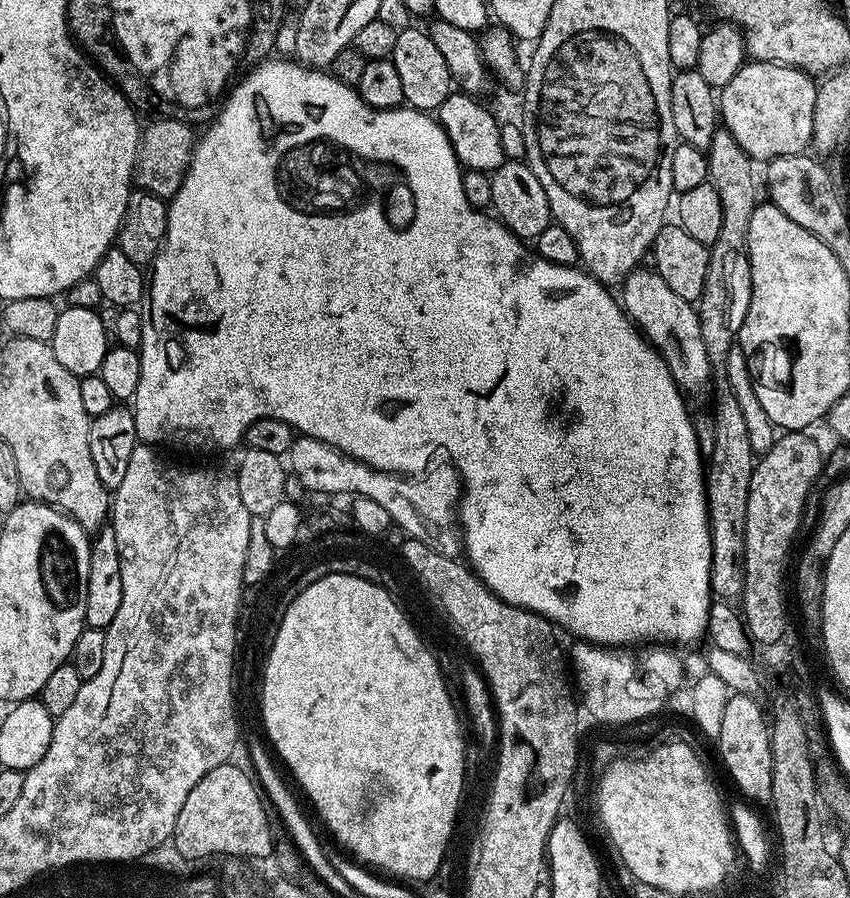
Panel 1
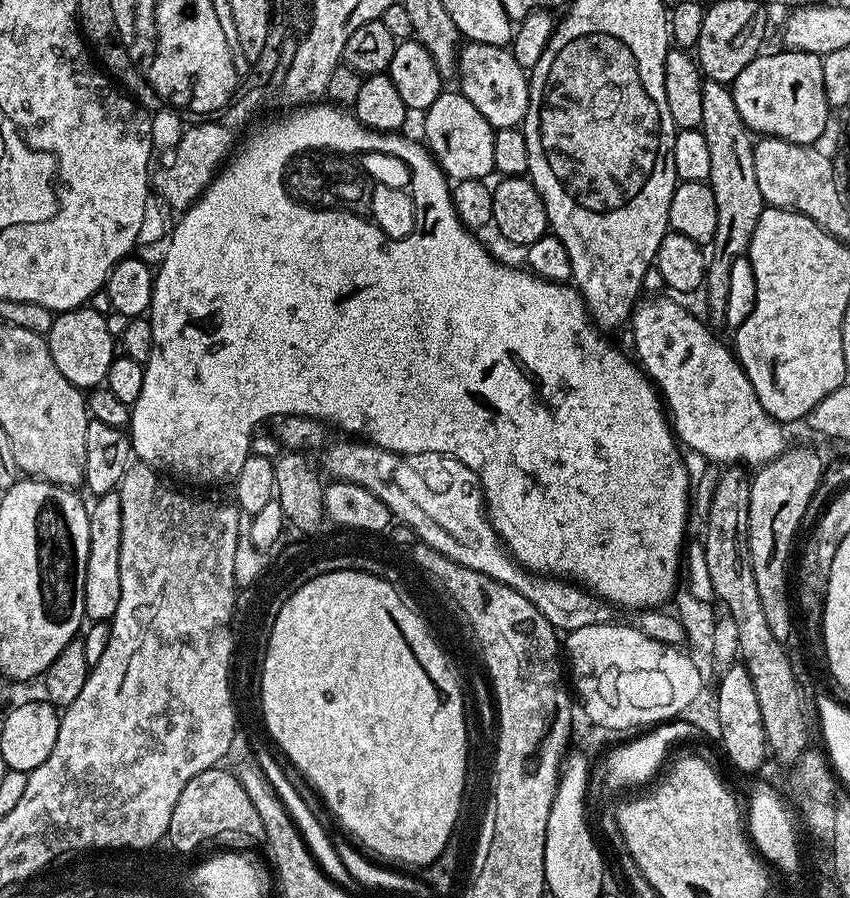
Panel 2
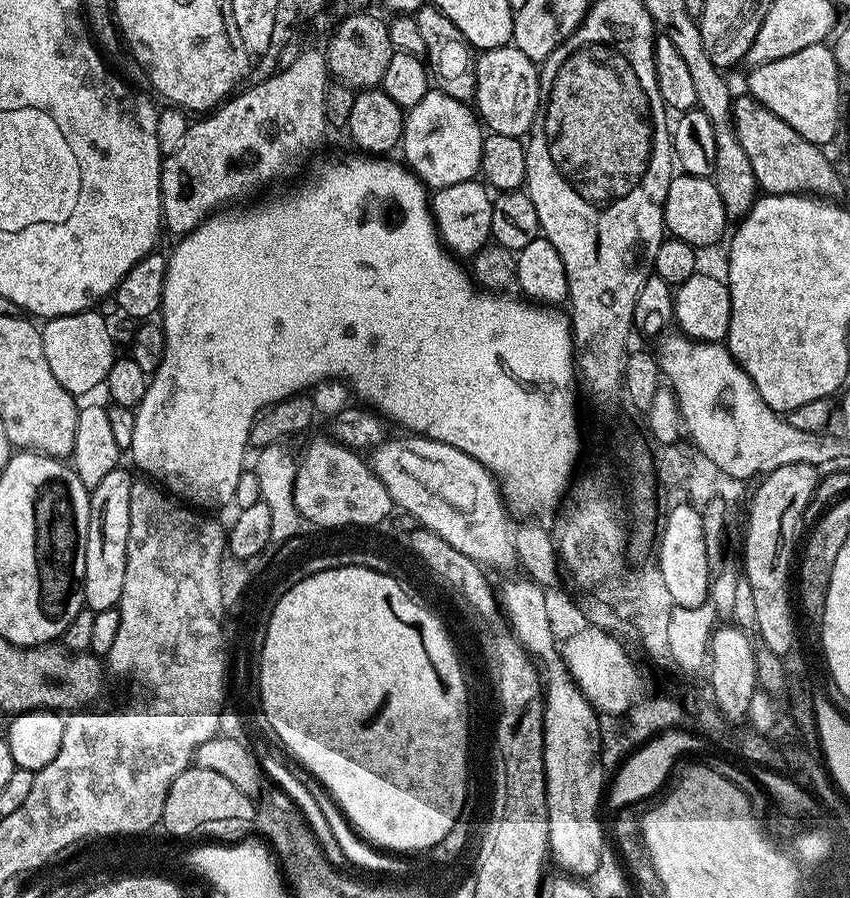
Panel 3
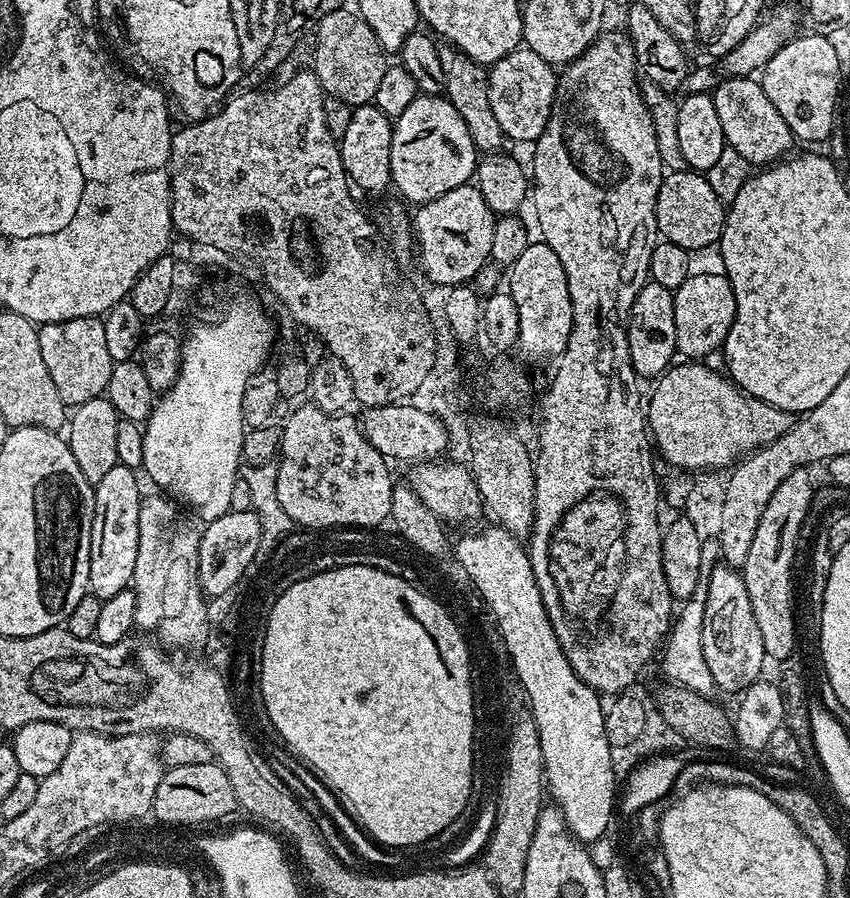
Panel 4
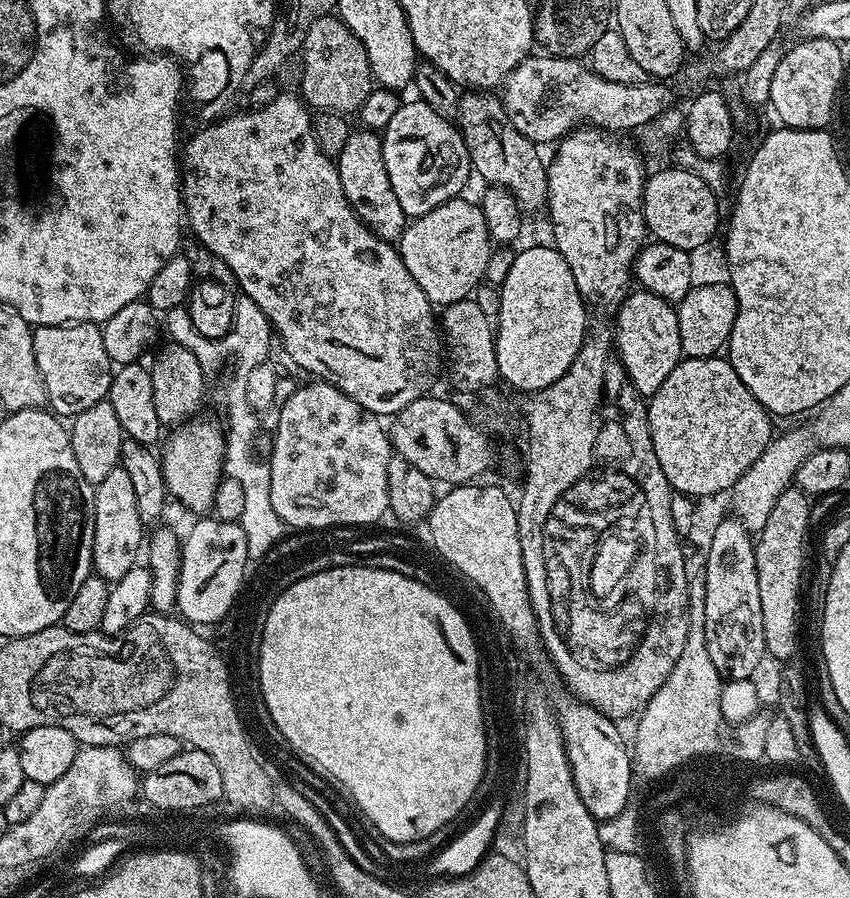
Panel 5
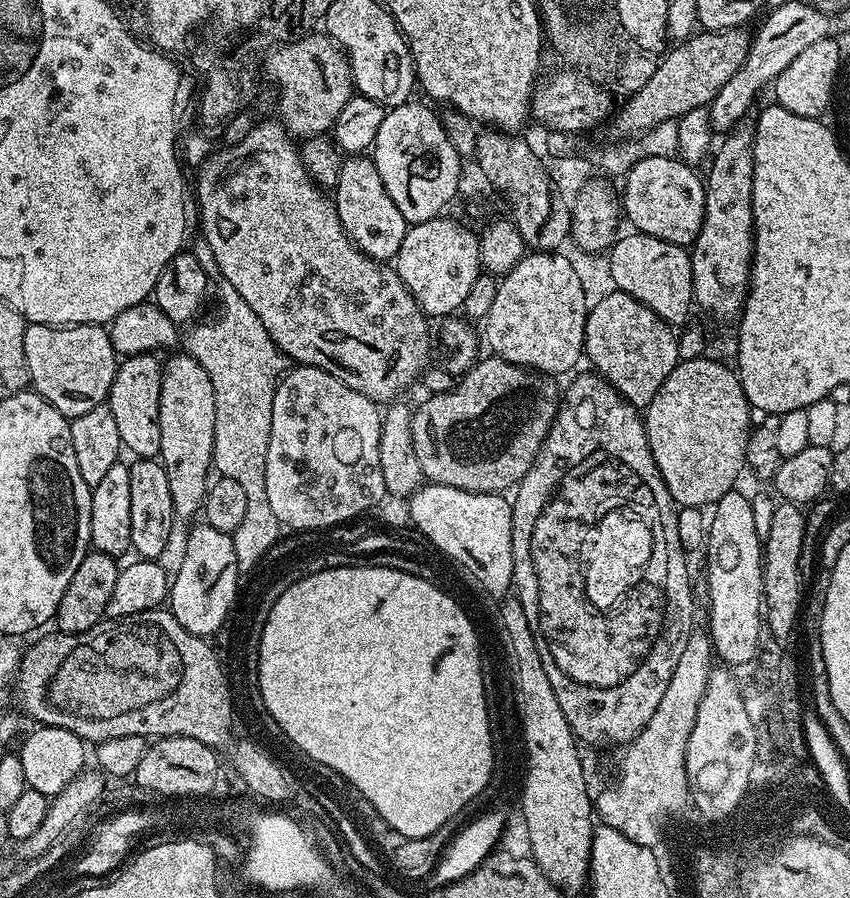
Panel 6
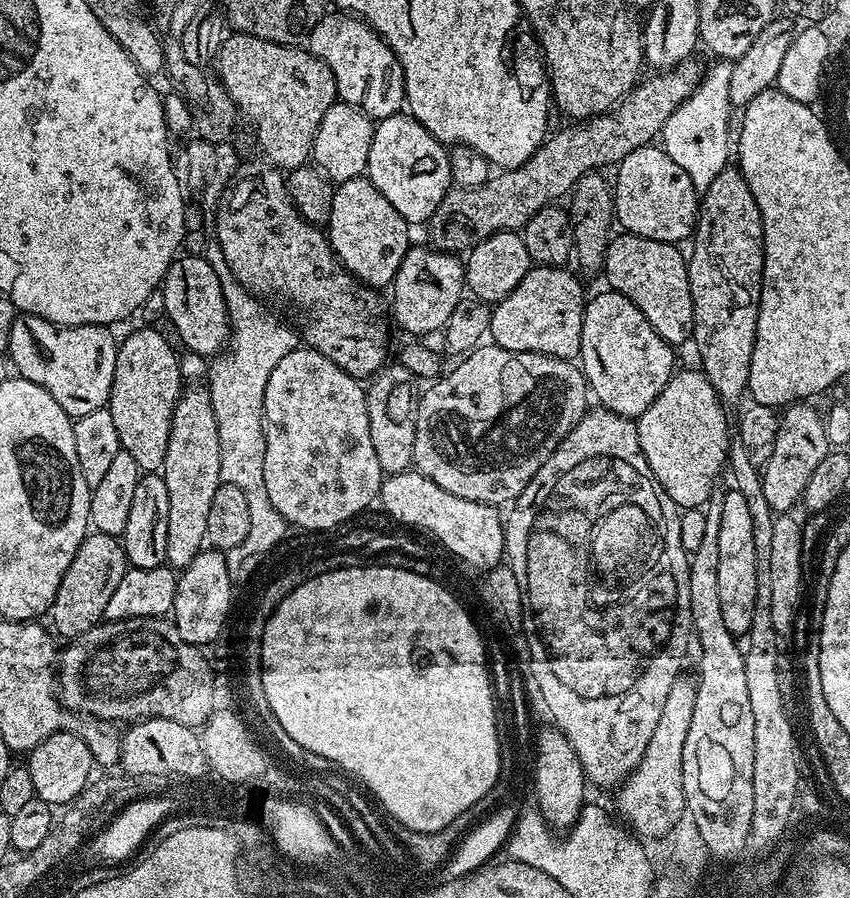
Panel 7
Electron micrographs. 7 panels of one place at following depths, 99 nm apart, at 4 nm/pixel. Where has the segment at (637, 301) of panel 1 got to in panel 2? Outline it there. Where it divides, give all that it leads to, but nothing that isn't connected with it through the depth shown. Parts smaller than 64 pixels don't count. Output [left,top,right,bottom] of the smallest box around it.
[630,296,786,466]

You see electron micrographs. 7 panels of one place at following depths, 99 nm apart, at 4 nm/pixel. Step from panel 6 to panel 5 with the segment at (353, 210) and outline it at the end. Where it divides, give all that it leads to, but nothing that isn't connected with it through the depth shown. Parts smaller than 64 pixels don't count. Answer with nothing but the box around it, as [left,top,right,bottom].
[334,130,406,242]

